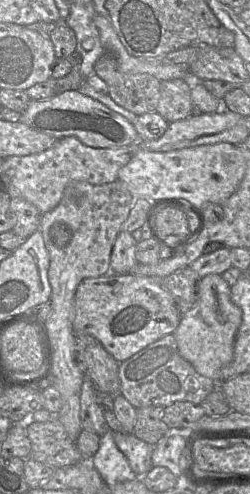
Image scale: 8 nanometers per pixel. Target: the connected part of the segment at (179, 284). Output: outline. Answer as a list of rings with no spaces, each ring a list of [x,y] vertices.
[[[188,266],[176,270],[159,282],[171,294],[180,314],[183,315],[197,302],[200,279]]]

